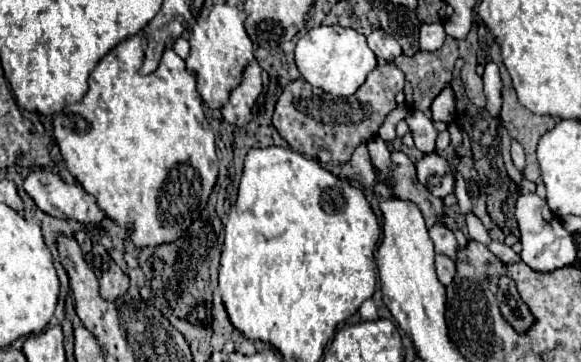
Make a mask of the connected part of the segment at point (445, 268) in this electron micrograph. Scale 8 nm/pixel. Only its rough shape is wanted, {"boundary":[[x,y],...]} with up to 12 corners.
{"boundary":[[437,256],[439,280],[449,286],[455,278],[455,262],[447,256]]}

